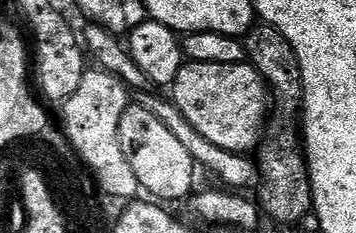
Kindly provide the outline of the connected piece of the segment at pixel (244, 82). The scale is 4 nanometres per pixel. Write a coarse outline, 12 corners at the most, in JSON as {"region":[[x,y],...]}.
{"region":[[183,63],[172,101],[213,146],[263,143],[253,64]]}

